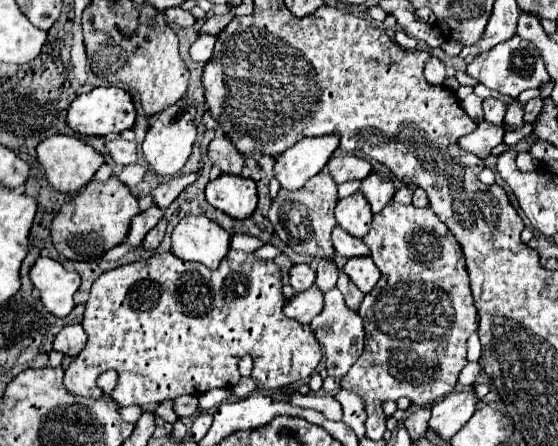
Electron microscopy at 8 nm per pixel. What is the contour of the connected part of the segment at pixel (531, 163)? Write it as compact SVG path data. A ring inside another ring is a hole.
M519 152L517 156L517 166L521 172L527 172L527 170L537 170L539 168L539 160L536 160L531 154L526 152Z

